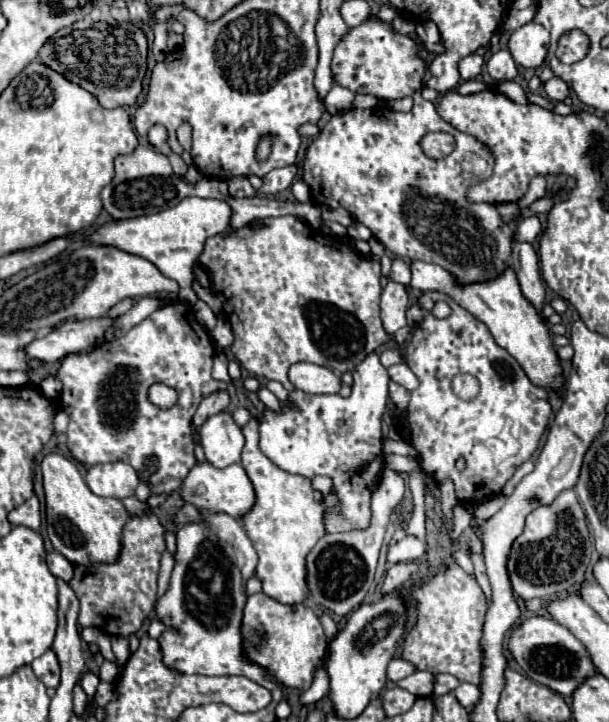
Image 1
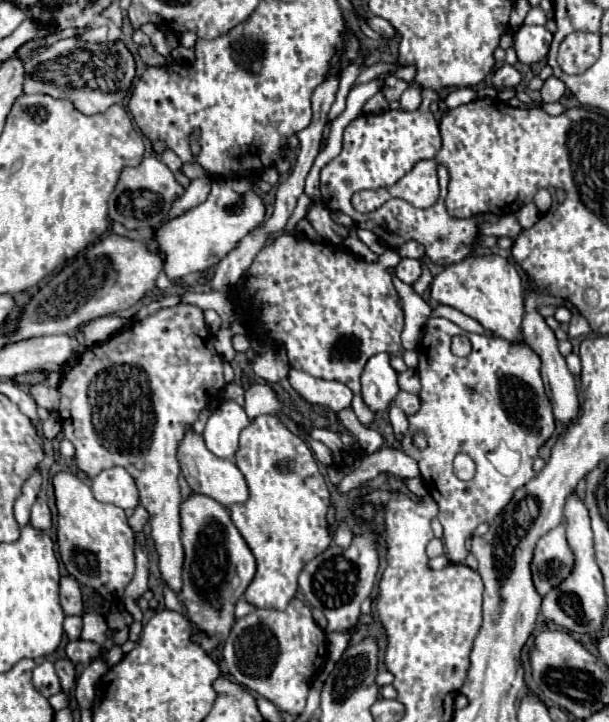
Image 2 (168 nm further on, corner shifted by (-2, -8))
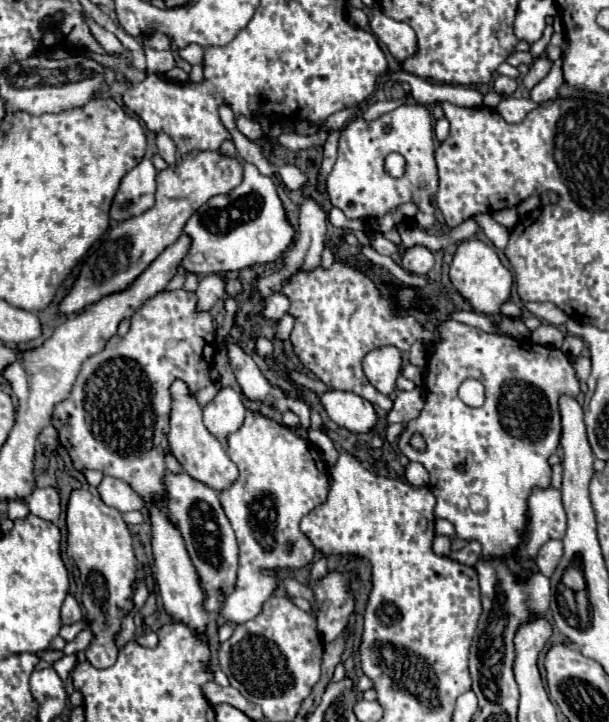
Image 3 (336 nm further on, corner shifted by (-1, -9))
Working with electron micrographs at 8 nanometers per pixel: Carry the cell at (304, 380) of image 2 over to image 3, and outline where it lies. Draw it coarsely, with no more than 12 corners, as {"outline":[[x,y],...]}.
{"outline":[[330,390],[330,420],[354,434],[376,430],[374,406],[352,392]]}

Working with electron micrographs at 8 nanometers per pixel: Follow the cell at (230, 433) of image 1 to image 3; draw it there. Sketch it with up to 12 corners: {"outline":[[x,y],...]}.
{"outline":[[226,386],[204,406],[204,424],[226,440],[244,422],[240,394]]}

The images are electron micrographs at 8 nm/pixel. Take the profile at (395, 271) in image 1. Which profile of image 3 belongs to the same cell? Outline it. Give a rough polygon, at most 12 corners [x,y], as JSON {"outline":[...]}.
{"outline":[[412,246],[402,256],[402,268],[426,276],[434,256],[426,246]]}

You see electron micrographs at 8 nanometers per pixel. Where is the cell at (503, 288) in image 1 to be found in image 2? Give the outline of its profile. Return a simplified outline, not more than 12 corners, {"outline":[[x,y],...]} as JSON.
{"outline":[[503,257],[433,275],[431,297],[523,343],[523,285]]}

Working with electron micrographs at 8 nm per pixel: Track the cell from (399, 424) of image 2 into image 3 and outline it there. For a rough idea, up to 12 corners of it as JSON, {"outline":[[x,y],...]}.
{"outline":[[338,260],[282,292],[296,356],[334,390],[392,410],[364,356],[438,342]]}

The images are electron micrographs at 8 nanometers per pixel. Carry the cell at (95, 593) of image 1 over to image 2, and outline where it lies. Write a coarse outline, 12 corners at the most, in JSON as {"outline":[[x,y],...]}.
{"outline":[[65,617],[65,633],[69,639],[79,639],[81,619]]}

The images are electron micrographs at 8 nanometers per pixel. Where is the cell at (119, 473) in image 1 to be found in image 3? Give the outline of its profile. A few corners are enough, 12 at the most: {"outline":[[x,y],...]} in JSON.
{"outline":[[106,476],[98,486],[104,504],[142,510],[144,498],[126,482]]}

